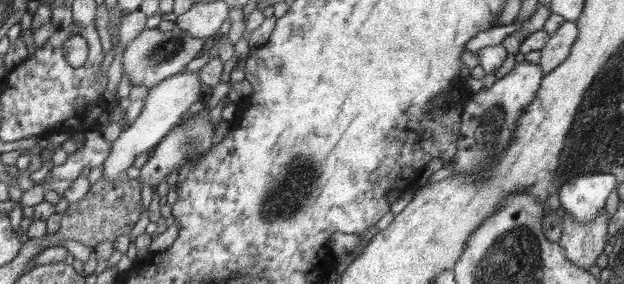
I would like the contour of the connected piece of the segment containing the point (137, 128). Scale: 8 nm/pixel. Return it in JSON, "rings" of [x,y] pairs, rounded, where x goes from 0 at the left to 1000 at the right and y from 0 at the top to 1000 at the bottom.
{"rings":[[[295,243],[295,250],[240,310],[223,412],[205,451],[196,458],[188,493],[178,504],[176,539],[165,574],[165,623],[188,630],[205,588],[212,588],[218,546],[240,535],[276,454],[288,440],[295,398],[308,377],[308,363],[317,359],[321,335],[324,335],[321,282],[317,250],[298,254]]]}

